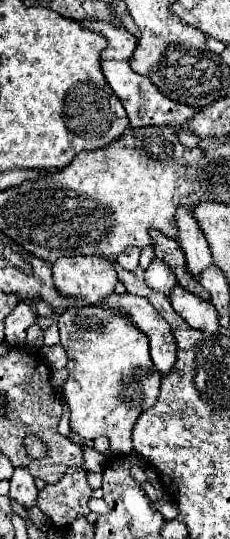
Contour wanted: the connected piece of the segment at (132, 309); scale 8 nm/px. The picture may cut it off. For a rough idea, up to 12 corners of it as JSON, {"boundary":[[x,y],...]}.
{"boundary":[[111,293],[101,307],[121,309],[149,337],[159,373],[171,373],[177,345],[169,323],[145,297]]}

